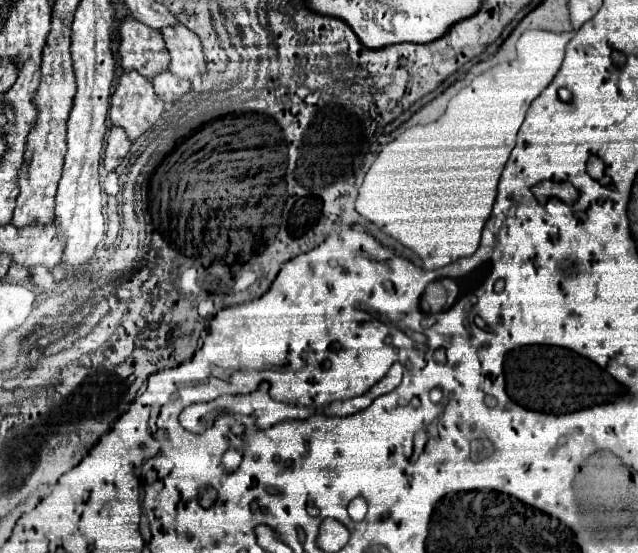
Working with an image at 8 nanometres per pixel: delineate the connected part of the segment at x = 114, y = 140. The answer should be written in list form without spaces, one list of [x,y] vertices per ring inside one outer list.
[[[111,126],[109,130],[109,138],[107,138],[107,144],[105,144],[105,156],[103,156],[103,164],[105,164],[105,170],[115,170],[123,158],[127,156],[131,148],[131,142],[127,138],[127,134],[123,132],[123,128],[119,126]]]

